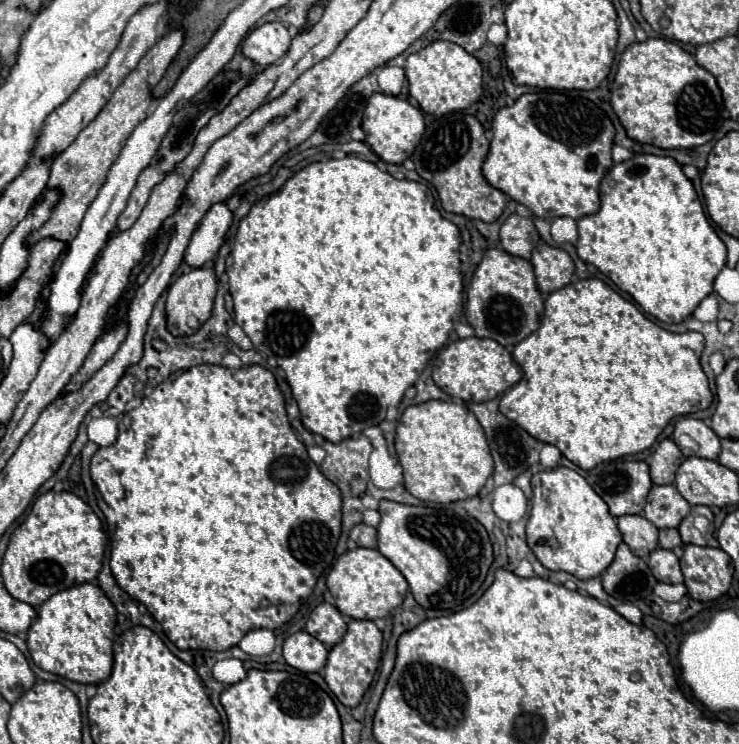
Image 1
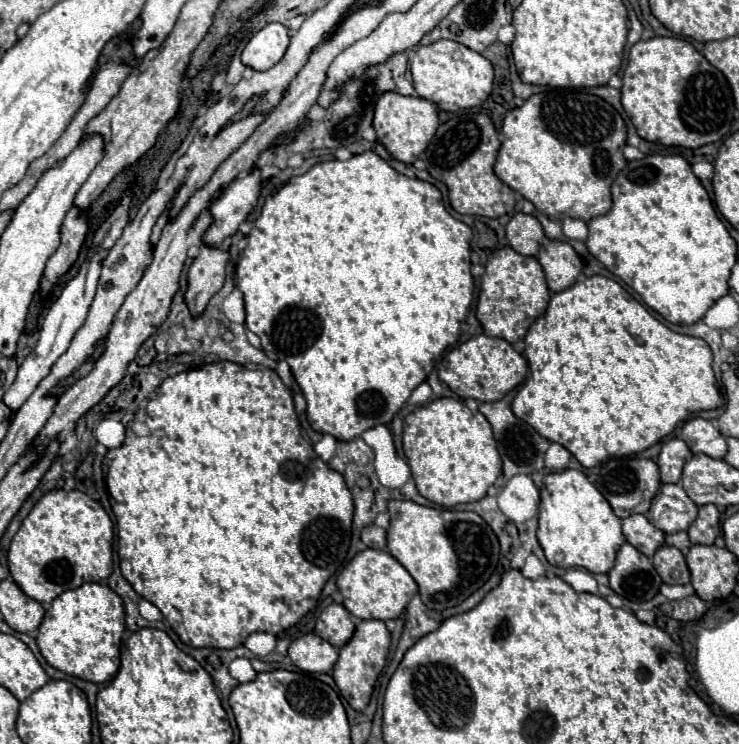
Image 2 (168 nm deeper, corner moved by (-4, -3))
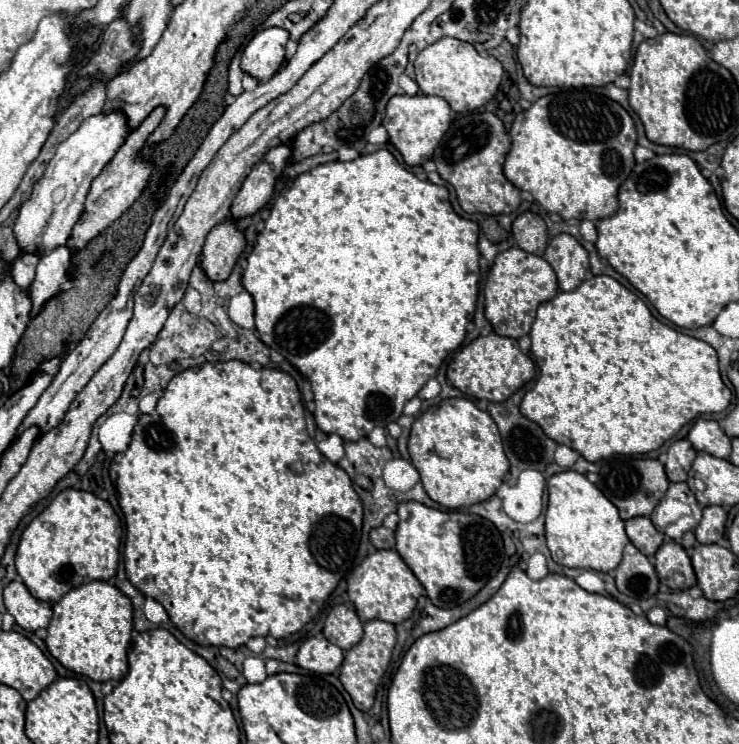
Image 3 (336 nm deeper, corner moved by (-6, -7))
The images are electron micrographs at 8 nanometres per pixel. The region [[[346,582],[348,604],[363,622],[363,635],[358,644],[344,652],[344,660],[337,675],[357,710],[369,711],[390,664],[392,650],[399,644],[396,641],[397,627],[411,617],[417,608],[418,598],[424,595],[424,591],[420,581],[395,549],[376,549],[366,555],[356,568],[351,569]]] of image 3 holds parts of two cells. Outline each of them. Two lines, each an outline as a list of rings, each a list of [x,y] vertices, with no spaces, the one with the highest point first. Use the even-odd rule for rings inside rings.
[[[376,549],[366,555],[356,568],[351,569],[346,582],[348,604],[363,623],[376,619],[400,627],[417,608],[418,598],[424,595],[422,584],[395,549]]]
[[[369,620],[363,623],[363,635],[360,642],[344,652],[344,660],[337,675],[357,710],[369,711],[373,707],[378,686],[392,658],[392,650],[399,644],[399,641],[396,641],[396,630],[398,630],[397,626],[390,622]]]

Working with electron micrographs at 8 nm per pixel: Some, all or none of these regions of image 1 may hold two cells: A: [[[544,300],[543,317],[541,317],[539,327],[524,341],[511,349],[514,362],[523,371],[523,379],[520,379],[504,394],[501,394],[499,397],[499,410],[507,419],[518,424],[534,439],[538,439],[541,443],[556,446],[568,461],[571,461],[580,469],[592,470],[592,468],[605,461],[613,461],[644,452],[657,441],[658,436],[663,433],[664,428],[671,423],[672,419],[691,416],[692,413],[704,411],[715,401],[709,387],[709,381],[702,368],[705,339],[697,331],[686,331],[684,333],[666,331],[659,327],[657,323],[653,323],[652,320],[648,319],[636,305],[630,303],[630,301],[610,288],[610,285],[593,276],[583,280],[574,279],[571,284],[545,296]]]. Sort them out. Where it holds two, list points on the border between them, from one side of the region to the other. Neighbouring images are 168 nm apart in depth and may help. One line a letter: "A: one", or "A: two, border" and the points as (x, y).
A: one

